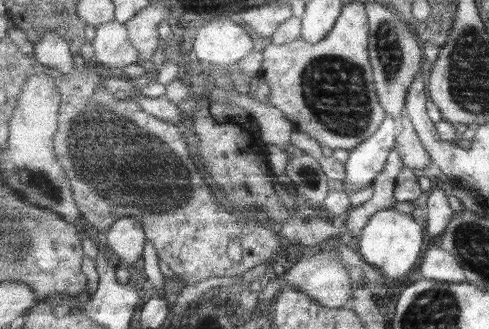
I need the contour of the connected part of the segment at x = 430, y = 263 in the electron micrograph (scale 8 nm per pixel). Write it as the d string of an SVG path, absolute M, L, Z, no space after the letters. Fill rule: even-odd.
M439 245L432 246L423 253L420 277L442 283L457 284L468 280L465 269L459 260Z

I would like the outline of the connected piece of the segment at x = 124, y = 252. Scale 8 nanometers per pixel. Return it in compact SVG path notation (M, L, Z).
M133 217L117 219L107 231L107 241L114 254L129 265L135 264L145 248L146 232L142 222Z

